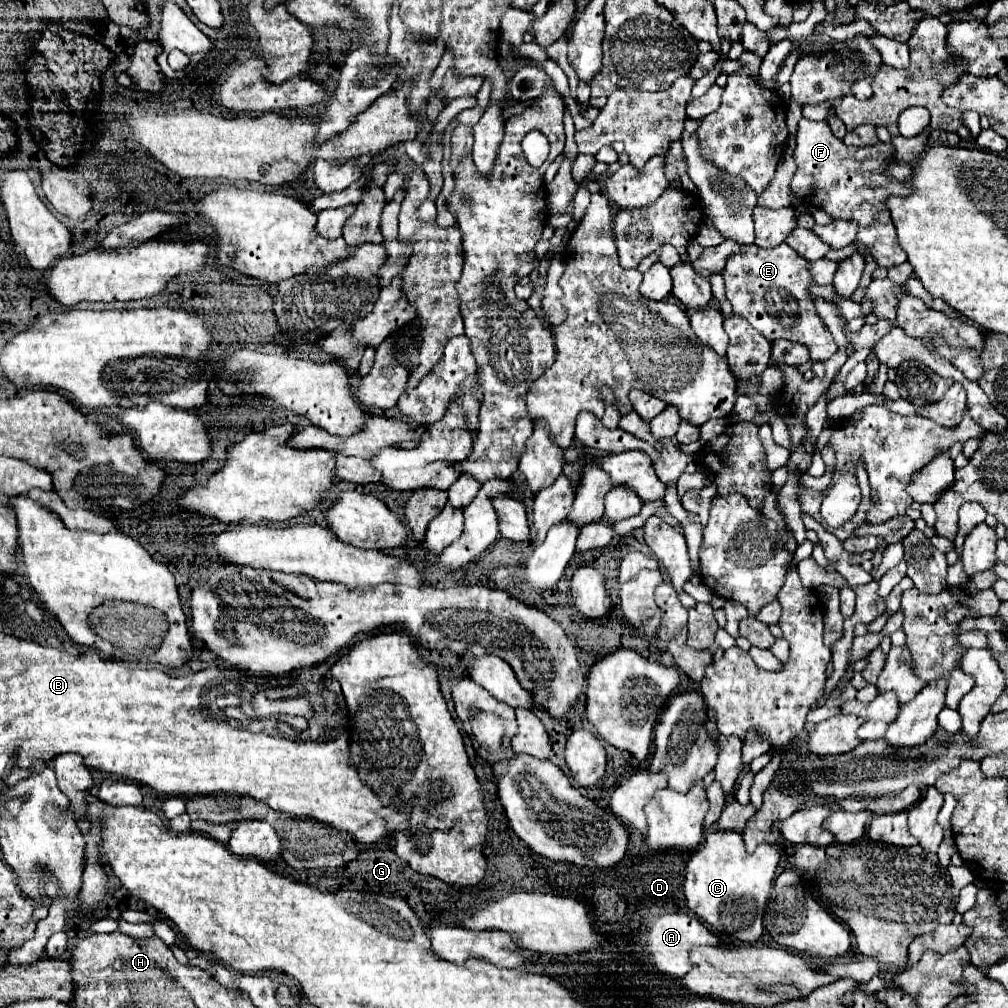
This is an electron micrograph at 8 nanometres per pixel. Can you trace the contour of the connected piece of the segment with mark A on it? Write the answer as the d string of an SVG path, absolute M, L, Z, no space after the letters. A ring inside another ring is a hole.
M671 913L671 915L663 915L659 919L653 921L651 929L649 929L649 955L653 965L671 975L671 977L683 977L689 969L691 969L691 961L689 961L689 951L693 947L703 947L703 945L727 945L725 941L721 941L717 935L713 935L697 917L693 915L685 915L685 913Z

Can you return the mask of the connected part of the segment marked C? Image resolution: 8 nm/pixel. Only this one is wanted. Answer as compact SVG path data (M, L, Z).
M707 831L705 843L691 855L685 869L683 891L689 909L713 931L723 931L737 941L753 943L763 933L763 911L769 899L781 851L763 843L753 853L745 851L737 831Z

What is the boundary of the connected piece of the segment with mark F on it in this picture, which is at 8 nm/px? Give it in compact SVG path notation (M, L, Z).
M801 119L797 129L797 147L793 159L797 171L791 179L791 191L817 209L823 209L835 219L853 219L859 223L855 245L865 245L877 259L879 267L895 267L907 261L905 251L897 243L895 227L885 201L893 197L907 197L913 193L907 181L897 181L887 173L895 149L891 143L877 143L871 147L847 147L837 139L827 121Z

